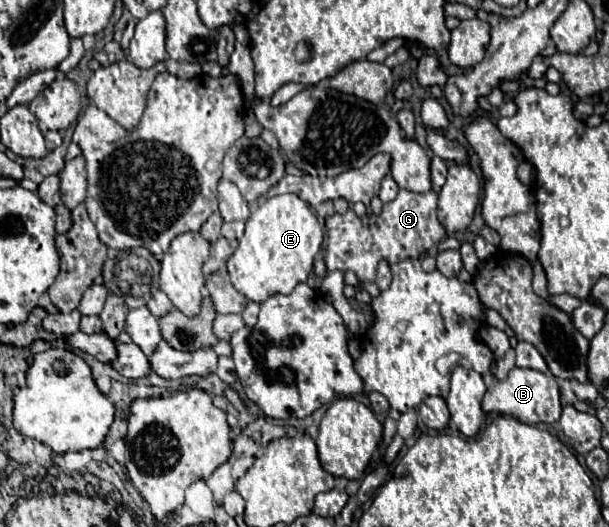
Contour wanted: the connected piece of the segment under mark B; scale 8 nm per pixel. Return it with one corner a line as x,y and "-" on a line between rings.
514,367
504,381
498,381
494,387
490,387
482,399
482,409
486,413
496,411
504,415
512,415
520,419
522,423
534,425
534,423
556,423
560,419
560,393
558,383
554,377
546,377
540,371
534,369
520,369

